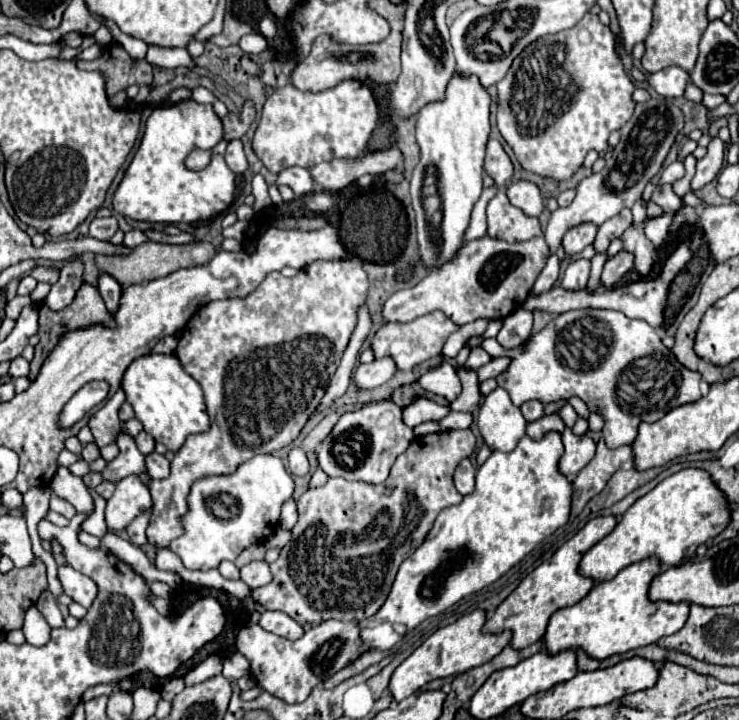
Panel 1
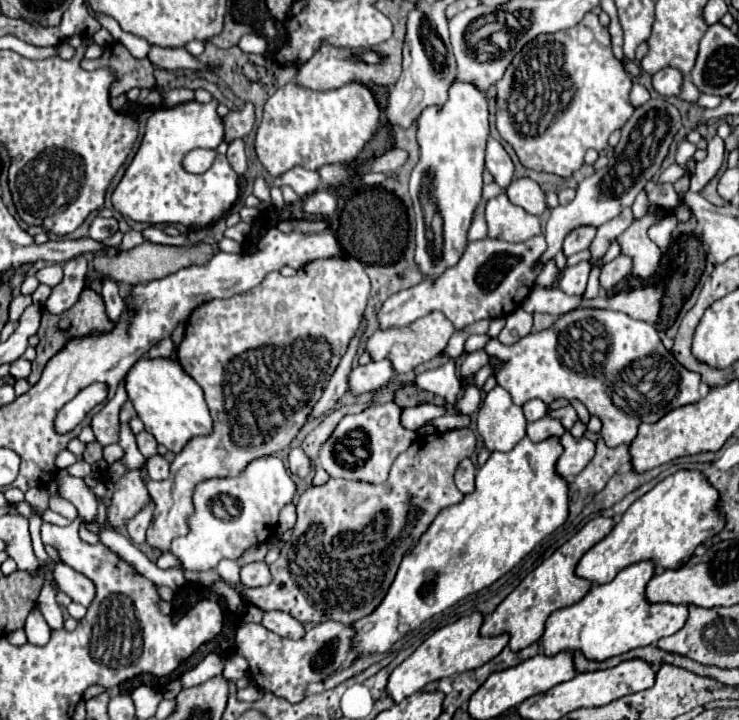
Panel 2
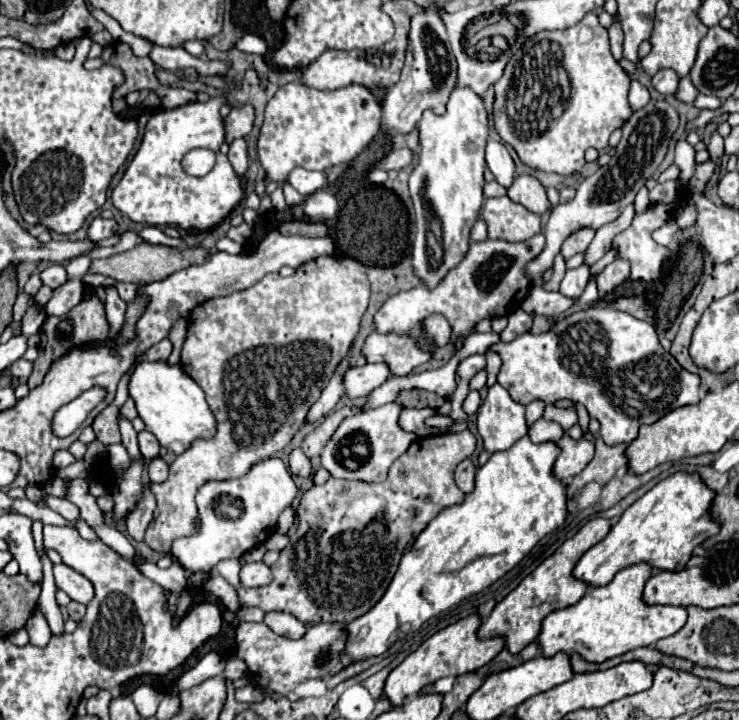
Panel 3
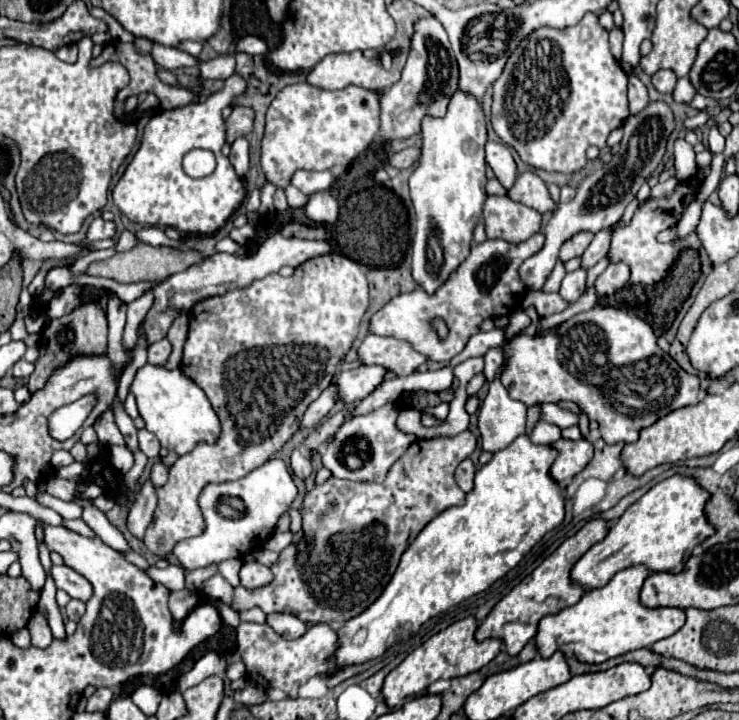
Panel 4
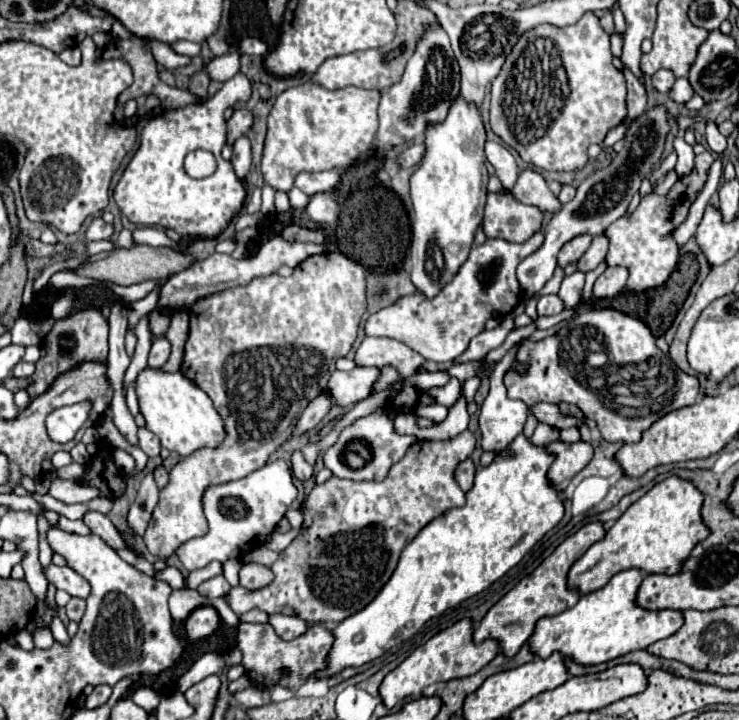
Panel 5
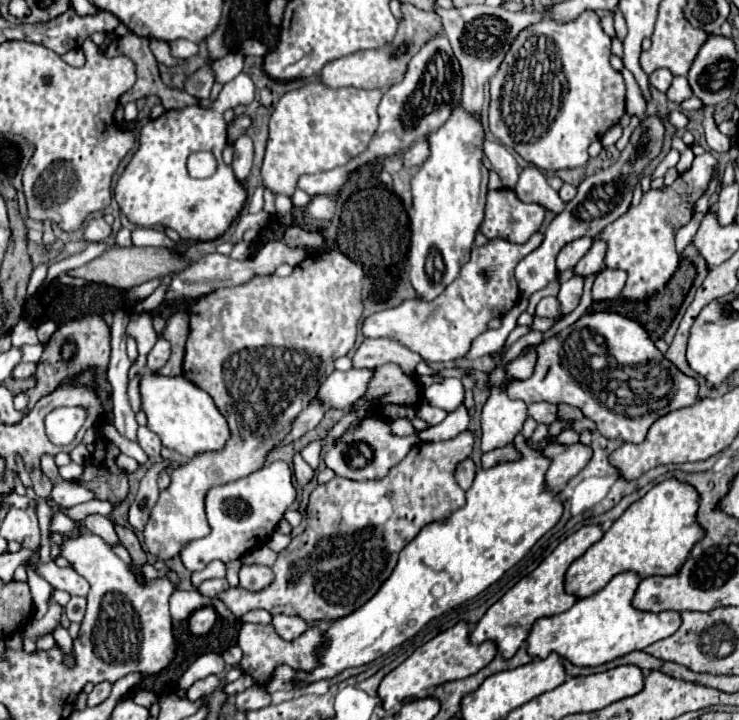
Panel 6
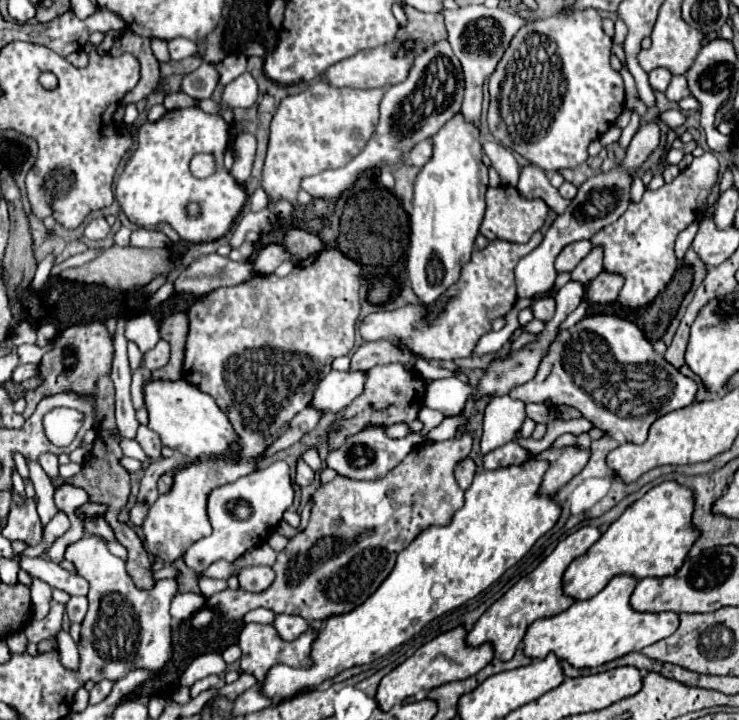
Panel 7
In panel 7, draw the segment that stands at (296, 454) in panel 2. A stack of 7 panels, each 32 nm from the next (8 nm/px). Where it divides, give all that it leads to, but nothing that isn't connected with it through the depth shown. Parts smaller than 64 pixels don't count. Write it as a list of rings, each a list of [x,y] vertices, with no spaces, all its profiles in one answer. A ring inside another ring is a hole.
[[[298,458],[298,462],[296,462],[296,484],[308,486],[312,480],[314,480],[314,470],[302,458]]]

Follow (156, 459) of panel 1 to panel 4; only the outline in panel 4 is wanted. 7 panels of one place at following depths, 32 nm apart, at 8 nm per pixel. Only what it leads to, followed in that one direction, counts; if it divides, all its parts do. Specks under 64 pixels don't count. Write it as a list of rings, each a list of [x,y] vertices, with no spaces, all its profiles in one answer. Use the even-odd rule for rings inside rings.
[[[156,462],[150,470],[150,480],[156,484],[156,486],[162,486],[166,480],[168,480],[168,468],[162,464],[162,462]]]

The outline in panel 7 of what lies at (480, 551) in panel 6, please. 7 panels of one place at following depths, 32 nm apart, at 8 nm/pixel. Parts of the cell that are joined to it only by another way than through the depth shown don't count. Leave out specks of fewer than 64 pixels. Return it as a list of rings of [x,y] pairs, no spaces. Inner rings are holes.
[[[528,452],[528,458],[522,464],[478,472],[472,486],[466,490],[464,506],[454,512],[448,526],[428,526],[420,532],[420,536],[398,554],[388,580],[384,580],[364,604],[348,614],[326,620],[326,628],[312,646],[314,666],[286,668],[284,664],[278,664],[268,672],[260,686],[262,692],[268,698],[274,694],[298,694],[334,678],[346,668],[370,664],[410,640],[430,620],[458,608],[494,584],[508,568],[524,558],[536,540],[544,536],[562,514],[560,504],[552,496],[540,494],[546,470],[548,462],[538,460],[536,454]]]

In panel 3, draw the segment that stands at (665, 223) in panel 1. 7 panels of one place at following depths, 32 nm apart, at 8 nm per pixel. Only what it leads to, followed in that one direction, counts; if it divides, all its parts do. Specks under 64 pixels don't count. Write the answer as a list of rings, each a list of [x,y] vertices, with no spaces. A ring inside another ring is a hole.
[[[672,218],[672,220],[668,220],[668,224],[662,224],[660,228],[656,228],[656,232],[652,232],[652,238],[654,238],[658,244],[662,244],[662,246],[670,246],[672,236],[674,236],[676,230],[678,230],[678,224],[676,224],[676,220]]]

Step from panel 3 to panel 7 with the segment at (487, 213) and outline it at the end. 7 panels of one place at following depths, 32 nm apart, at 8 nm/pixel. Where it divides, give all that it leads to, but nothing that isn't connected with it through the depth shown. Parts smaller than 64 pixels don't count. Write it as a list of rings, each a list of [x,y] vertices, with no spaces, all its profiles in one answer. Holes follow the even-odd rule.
[[[500,186],[500,188],[488,188],[486,192],[486,214],[480,224],[480,234],[488,240],[508,240],[524,244],[530,240],[530,236],[542,228],[548,214],[548,206],[542,200],[524,200],[516,188]]]

